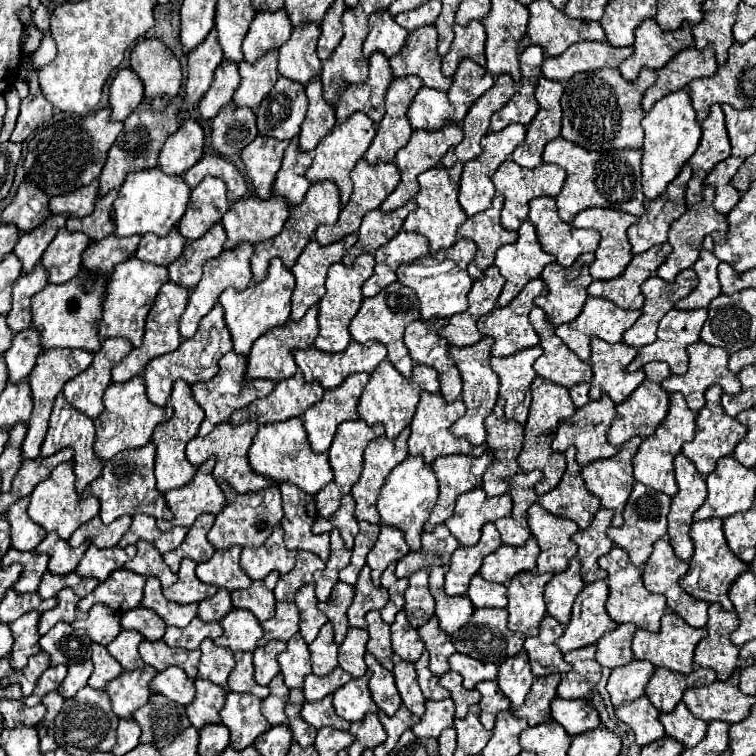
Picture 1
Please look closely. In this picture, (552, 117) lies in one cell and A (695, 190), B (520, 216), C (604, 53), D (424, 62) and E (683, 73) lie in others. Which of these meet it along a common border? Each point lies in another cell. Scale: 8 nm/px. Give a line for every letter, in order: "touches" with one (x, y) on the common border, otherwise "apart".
A: apart
B: touches (524, 166)
C: touches (553, 79)
D: apart
E: apart

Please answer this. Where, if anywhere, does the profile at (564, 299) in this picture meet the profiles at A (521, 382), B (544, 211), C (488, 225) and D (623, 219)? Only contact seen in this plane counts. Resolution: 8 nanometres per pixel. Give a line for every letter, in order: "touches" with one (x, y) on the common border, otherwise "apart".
A: apart
B: touches (564, 265)
C: apart
D: touches (589, 267)

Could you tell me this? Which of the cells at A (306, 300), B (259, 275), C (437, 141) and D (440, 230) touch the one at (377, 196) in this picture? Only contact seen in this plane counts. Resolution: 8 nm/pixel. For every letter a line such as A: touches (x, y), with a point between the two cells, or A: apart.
A: touches (335, 241)
B: touches (328, 224)
C: touches (395, 187)
D: apart

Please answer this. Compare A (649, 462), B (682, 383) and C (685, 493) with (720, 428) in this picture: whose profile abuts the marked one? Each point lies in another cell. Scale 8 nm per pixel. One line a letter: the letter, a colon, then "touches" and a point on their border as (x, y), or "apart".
A: touches (694, 433)
B: touches (705, 397)
C: touches (693, 464)

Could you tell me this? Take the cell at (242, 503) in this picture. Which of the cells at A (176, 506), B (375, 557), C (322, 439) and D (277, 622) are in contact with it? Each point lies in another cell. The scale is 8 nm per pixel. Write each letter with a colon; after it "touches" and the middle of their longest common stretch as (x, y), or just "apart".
A: touches (223, 494)
B: apart
C: apart
D: apart

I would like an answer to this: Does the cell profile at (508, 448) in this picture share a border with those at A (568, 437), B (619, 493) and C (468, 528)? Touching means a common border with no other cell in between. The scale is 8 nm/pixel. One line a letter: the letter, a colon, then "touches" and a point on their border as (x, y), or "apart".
A: apart
B: apart
C: touches (494, 496)

